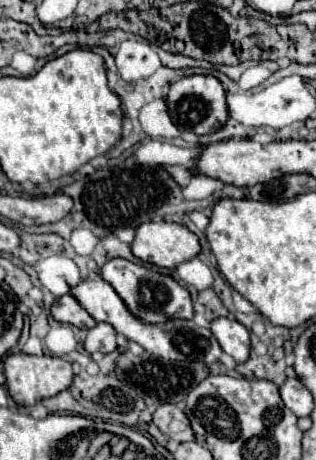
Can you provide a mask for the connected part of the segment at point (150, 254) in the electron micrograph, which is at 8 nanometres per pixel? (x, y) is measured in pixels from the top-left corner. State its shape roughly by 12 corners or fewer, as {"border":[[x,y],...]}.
{"border":[[143,223],[131,245],[145,263],[175,269],[199,255],[195,233]]}

